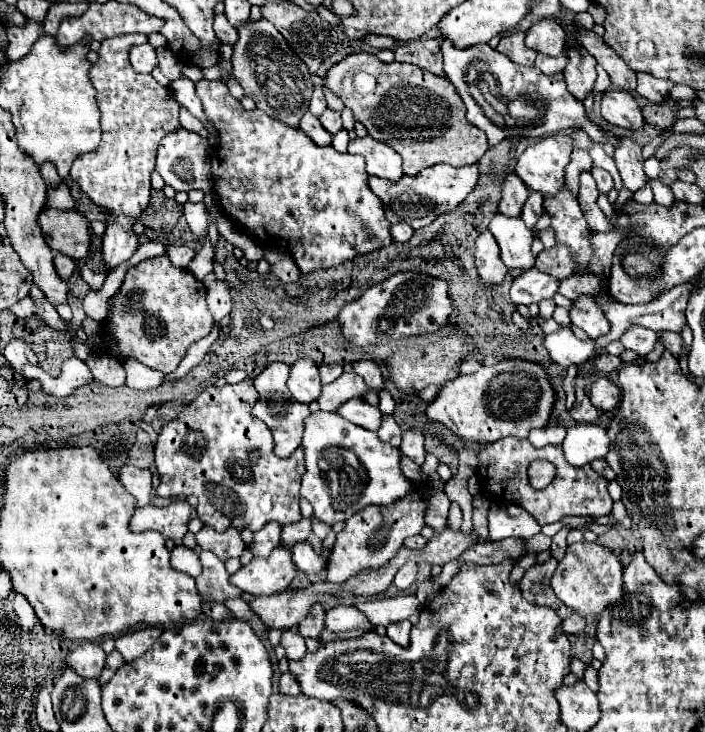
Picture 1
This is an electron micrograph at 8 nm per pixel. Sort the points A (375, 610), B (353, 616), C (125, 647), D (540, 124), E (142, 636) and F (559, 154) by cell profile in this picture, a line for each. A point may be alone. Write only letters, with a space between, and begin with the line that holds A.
A
B
C E
D
F

